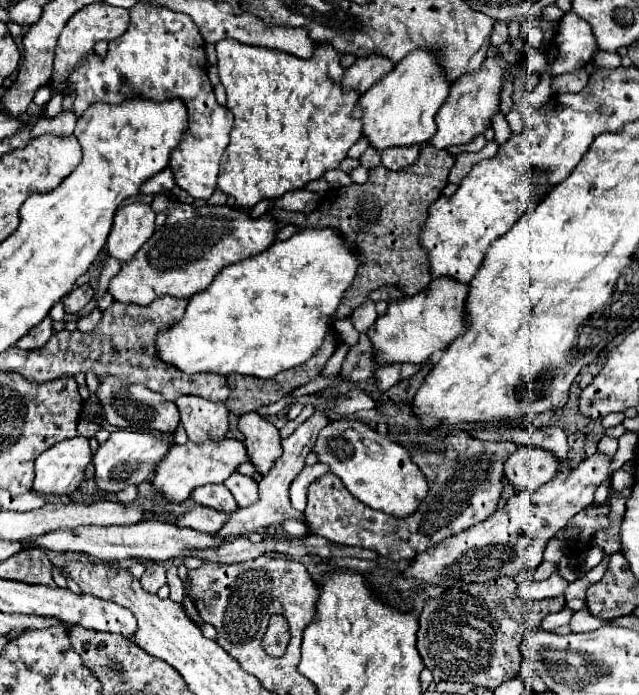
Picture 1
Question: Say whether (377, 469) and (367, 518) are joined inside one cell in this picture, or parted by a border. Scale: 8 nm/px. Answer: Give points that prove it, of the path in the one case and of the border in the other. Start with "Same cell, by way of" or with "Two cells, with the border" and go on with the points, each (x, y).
Two cells, with the border (336, 475), (342, 480), (344, 486), (366, 506), (398, 518), (409, 515)

